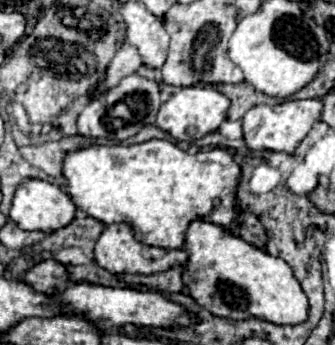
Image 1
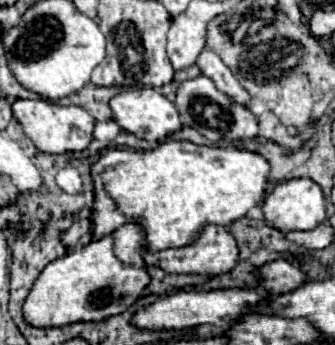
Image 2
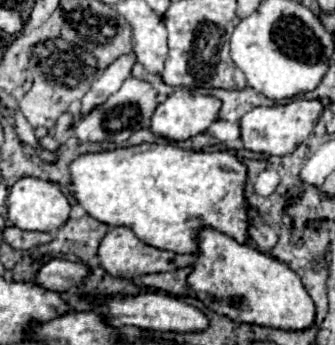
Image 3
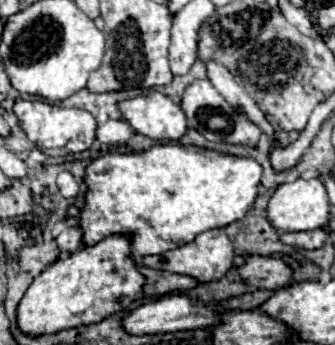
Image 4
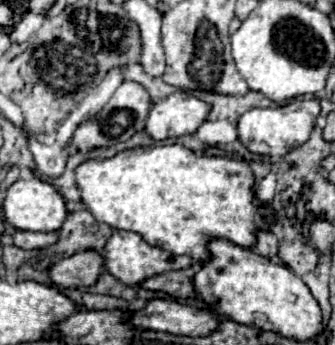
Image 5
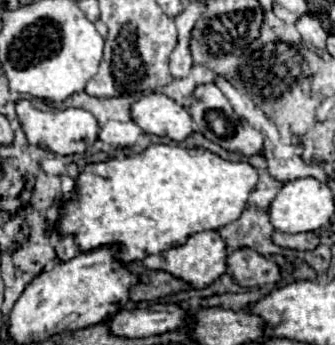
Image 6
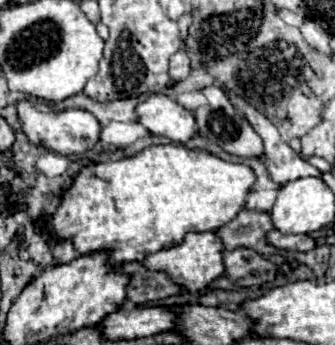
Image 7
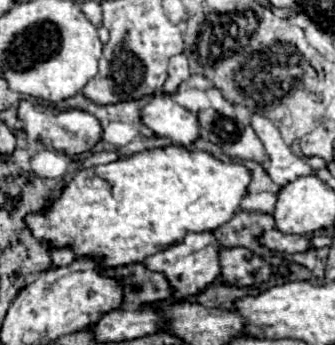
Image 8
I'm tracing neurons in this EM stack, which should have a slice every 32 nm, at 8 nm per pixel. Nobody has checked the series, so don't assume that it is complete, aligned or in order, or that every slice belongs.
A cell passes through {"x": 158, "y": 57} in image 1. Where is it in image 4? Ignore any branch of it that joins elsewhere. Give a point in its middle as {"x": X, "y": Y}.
{"x": 185, "y": 29}

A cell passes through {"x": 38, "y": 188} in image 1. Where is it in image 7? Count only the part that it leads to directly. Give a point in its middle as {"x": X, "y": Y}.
{"x": 303, "y": 207}

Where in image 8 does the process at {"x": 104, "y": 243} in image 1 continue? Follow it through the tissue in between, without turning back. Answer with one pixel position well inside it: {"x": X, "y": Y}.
{"x": 191, "y": 267}

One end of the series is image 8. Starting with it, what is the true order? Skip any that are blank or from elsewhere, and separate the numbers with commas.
8, 7, 6, 5, 4, 3, 2, 1

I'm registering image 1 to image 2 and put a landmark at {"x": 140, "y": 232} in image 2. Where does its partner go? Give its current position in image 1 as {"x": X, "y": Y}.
{"x": 194, "y": 232}

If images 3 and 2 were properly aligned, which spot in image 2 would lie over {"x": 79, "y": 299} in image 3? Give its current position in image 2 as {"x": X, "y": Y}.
{"x": 255, "y": 299}

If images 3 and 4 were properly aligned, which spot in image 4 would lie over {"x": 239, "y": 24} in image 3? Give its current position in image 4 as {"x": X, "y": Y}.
{"x": 95, "y": 24}

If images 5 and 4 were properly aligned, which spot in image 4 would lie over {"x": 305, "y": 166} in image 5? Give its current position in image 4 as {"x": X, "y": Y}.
{"x": 29, "y": 166}

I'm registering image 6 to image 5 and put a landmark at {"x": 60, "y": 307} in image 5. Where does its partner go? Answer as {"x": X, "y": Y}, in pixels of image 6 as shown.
{"x": 274, "y": 307}

